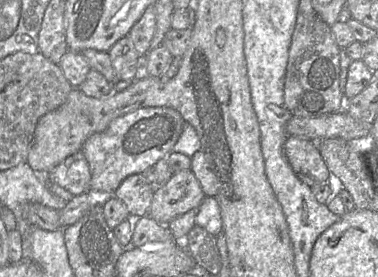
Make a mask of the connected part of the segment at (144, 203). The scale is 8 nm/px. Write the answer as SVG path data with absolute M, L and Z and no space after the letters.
M132 174L121 182L112 196L124 203L129 214L143 217L149 214L154 189L143 174Z

